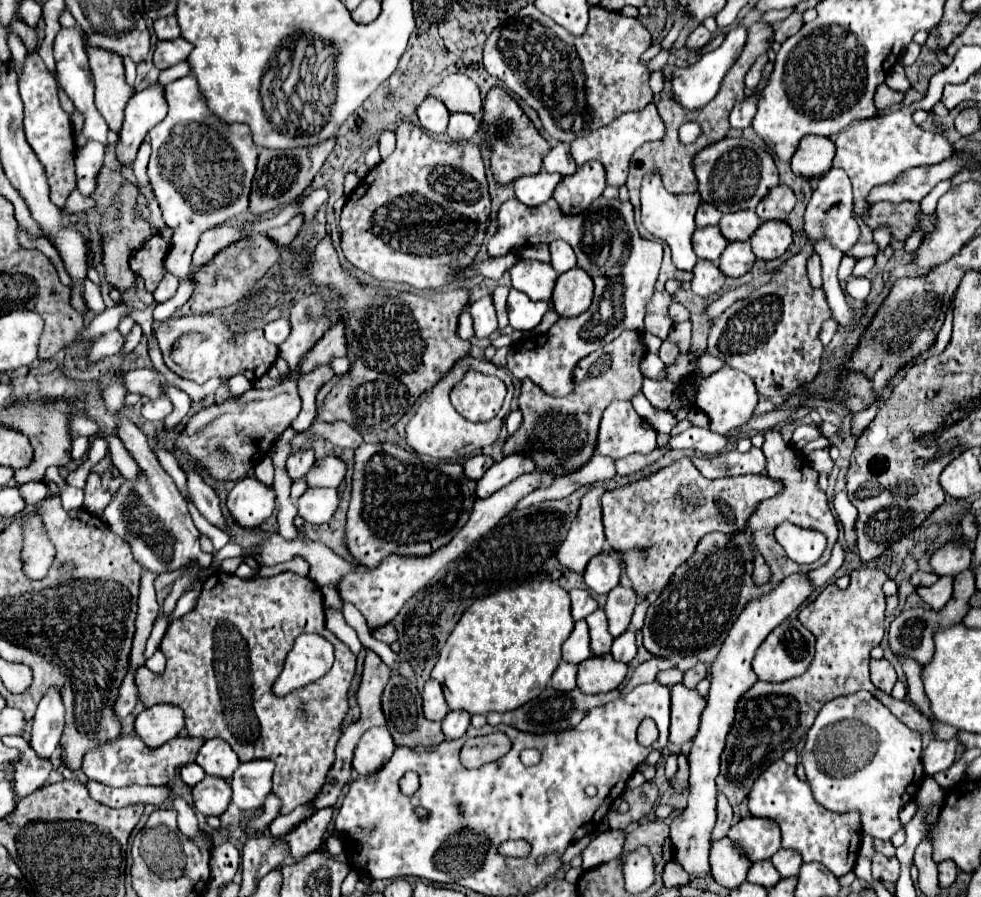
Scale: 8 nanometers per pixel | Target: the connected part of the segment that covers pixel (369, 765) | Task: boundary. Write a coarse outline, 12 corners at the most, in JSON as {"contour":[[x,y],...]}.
{"contour":[[386,726],[370,728],[354,750],[358,774],[380,770],[394,740]]}

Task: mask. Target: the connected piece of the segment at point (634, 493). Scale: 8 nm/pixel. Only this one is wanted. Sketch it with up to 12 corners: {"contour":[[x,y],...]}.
{"contour":[[688,458],[604,492],[638,598],[702,536],[740,530],[780,484],[704,478]]}

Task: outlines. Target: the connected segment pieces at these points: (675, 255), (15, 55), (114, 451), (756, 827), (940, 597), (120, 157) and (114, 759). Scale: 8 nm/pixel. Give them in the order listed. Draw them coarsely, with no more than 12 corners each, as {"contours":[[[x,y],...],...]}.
{"contours":[[[654,170],[642,178],[642,226],[690,272],[700,196],[666,194]],[[18,34],[8,36],[8,48],[16,64],[16,72],[22,72],[28,50]],[[106,436],[108,454],[126,480],[138,480],[140,468],[120,438]],[[742,818],[728,838],[750,862],[780,850],[774,820]],[[952,578],[918,586],[916,594],[930,606],[942,608],[952,594]],[[156,82],[134,94],[114,146],[116,160],[134,162],[148,130],[164,116]],[[120,736],[84,754],[82,772],[106,786],[166,786],[204,740],[148,748]]]}

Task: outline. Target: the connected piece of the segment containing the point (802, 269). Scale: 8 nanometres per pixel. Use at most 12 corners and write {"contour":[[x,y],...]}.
{"contour":[[810,244],[710,326],[764,398],[810,384],[832,316]]}

